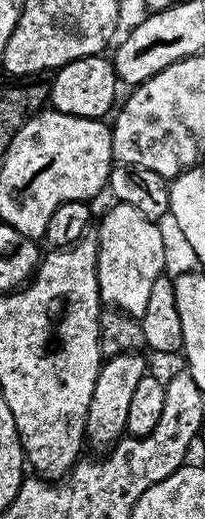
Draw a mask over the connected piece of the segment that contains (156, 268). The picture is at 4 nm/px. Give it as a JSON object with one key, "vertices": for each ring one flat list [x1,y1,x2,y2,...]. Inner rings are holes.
{"vertices":[[115,203,103,215,97,234,97,285,99,298,104,304,118,307,135,319,142,319,153,281,164,274,163,262,167,259,167,247,163,244,163,231,154,219,147,219,133,205]]}

